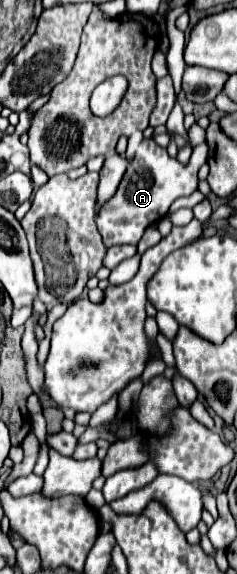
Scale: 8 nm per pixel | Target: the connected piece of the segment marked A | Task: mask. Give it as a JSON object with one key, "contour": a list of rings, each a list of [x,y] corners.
{"contour":[[[144,139],[136,151],[134,161],[128,165],[124,173],[116,197],[112,197],[112,201],[108,201],[108,205],[104,205],[96,215],[96,225],[104,239],[104,245],[136,245],[144,229],[150,223],[160,221],[178,197],[186,197],[196,191],[198,171],[200,165],[207,163],[208,155],[208,145],[205,142],[201,143],[193,149],[190,163],[184,167],[182,163],[178,163],[178,159],[172,159],[168,151],[162,149],[154,139]]]}

